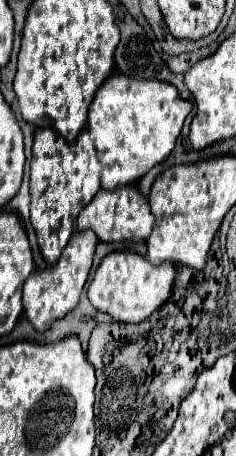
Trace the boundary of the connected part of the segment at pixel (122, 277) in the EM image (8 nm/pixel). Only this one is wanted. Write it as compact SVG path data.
M113 251L101 261L93 275L93 281L89 285L89 301L97 311L109 313L115 321L141 323L169 299L173 279L175 267L169 261L155 267L137 253Z

